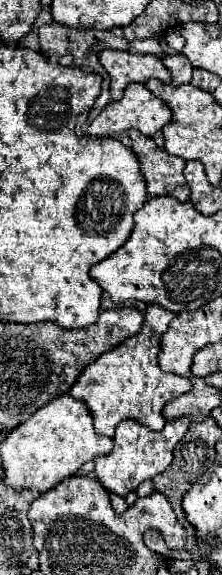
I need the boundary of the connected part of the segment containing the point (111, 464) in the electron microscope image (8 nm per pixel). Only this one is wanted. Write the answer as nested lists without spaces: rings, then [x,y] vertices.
[[[177,417],[173,421],[167,421],[165,427],[161,431],[153,431],[145,425],[141,425],[139,421],[133,419],[123,419],[117,425],[115,431],[115,447],[111,453],[95,457],[95,475],[101,481],[101,485],[117,495],[127,495],[129,491],[137,489],[139,483],[143,483],[145,479],[153,479],[155,475],[163,473],[169,463],[173,461],[173,447],[179,443],[179,439],[185,435],[187,427],[189,427],[189,419],[185,417]]]

